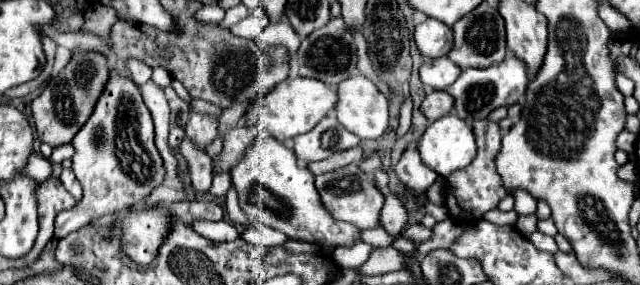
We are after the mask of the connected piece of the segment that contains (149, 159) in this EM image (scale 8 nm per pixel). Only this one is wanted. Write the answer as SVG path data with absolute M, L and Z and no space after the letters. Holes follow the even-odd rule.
M111 68L93 114L71 142L75 146L71 168L77 180L85 184L85 194L71 210L59 214L55 220L55 238L65 238L91 222L105 224L113 214L139 206L163 182L163 158L159 156L153 138L153 118L141 98L139 86L129 76L121 76ZM117 152L121 152L123 158L119 158ZM135 178L143 180L143 184Z

